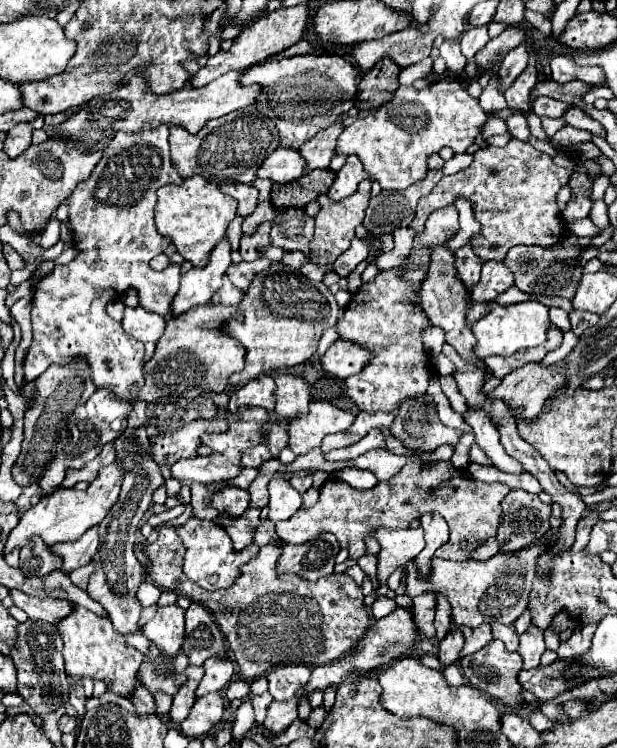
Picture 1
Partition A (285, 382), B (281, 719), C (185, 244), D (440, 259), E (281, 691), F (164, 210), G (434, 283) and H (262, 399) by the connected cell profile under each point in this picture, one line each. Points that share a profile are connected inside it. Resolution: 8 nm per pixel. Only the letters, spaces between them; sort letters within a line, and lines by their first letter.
A
B
C F
D G
E
H

